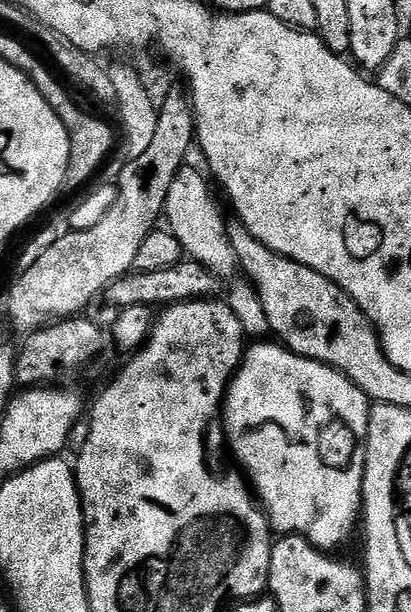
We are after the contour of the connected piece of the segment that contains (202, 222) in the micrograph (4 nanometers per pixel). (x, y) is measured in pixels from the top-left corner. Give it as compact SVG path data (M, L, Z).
M192 164L182 166L171 184L171 192L167 192L164 225L173 233L175 240L179 240L182 255L186 259L203 264L207 272L217 277L218 283L229 282L227 301L231 312L235 312L235 320L243 324L245 335L253 340L264 339L270 333L267 312L263 312L263 304L253 283L239 276L241 265L235 256L235 248L231 248L227 218L221 215L221 210L217 207L212 192L209 191L210 179L202 174Z

